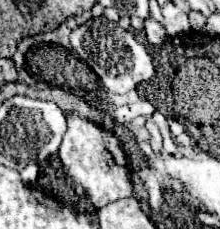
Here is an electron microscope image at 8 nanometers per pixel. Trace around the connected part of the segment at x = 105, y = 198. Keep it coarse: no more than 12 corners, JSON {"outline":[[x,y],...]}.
{"outline":[[78,116],[58,154],[96,210],[132,196],[112,132]]}

